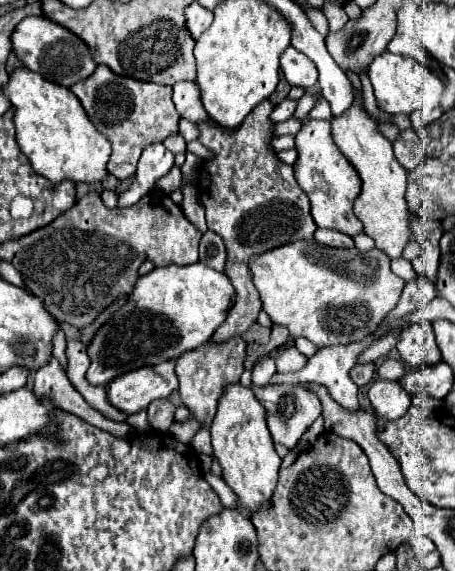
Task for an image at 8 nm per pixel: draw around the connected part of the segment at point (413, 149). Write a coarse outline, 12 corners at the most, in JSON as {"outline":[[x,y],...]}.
{"outline":[[401,130],[393,152],[405,170],[423,162],[425,146],[415,130]]}

